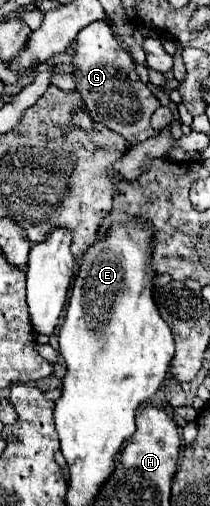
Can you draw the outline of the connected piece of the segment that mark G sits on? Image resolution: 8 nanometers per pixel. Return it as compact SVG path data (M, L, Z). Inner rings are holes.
M95 22L83 28L75 44L75 90L81 94L91 118L113 132L119 132L129 144L139 144L157 136L159 132L151 128L151 116L159 108L159 100L141 80L137 80L131 56L117 44L107 22Z

